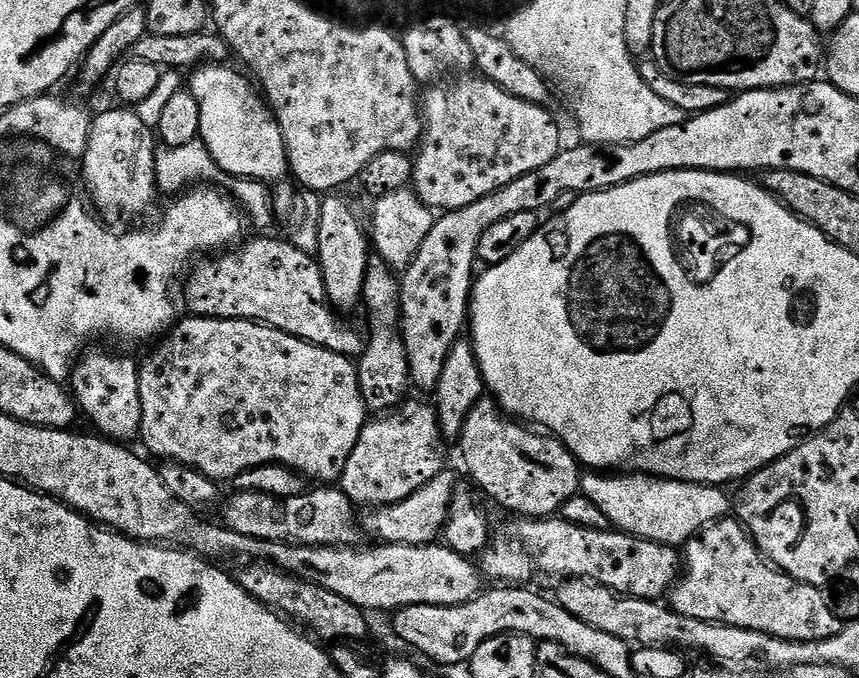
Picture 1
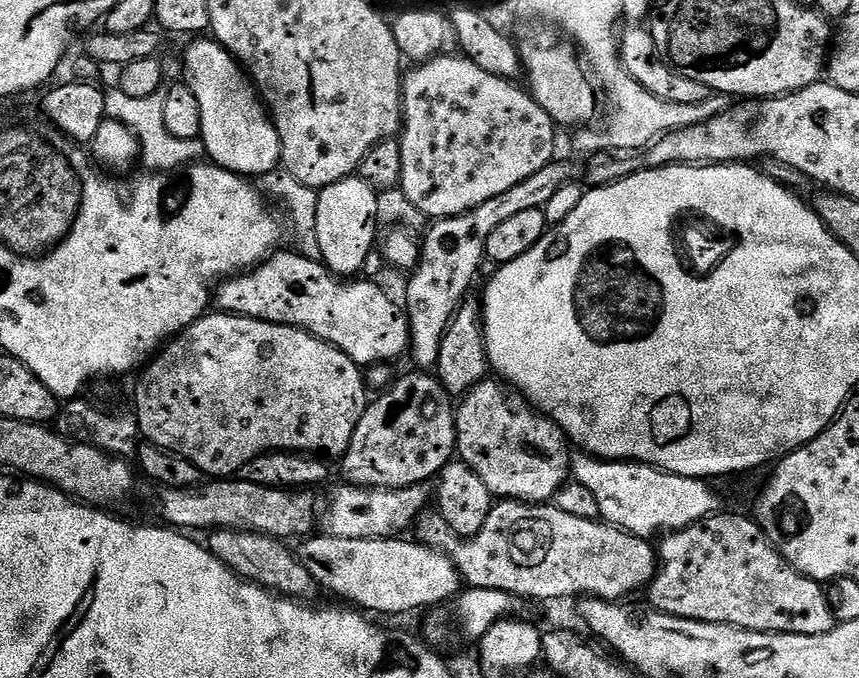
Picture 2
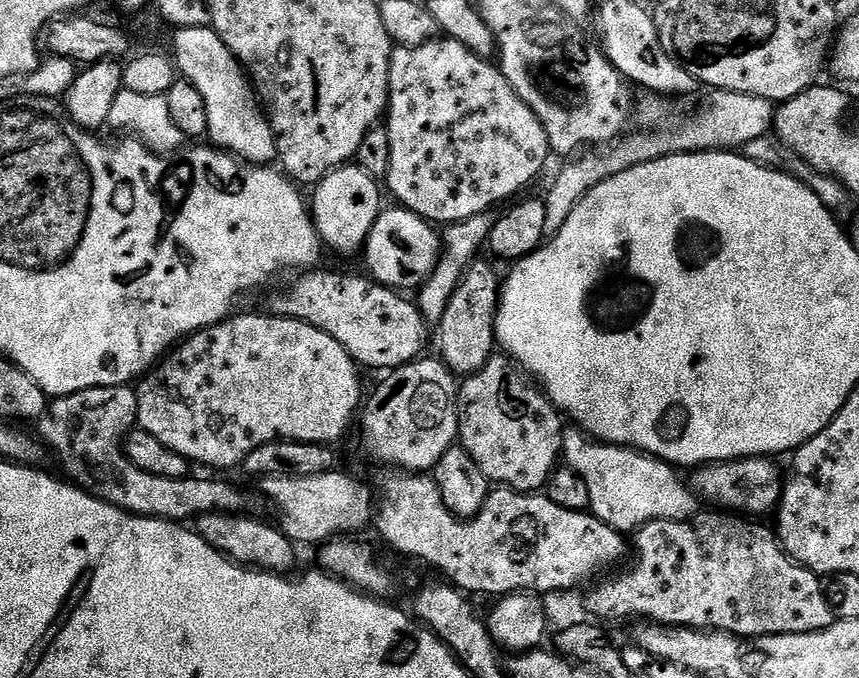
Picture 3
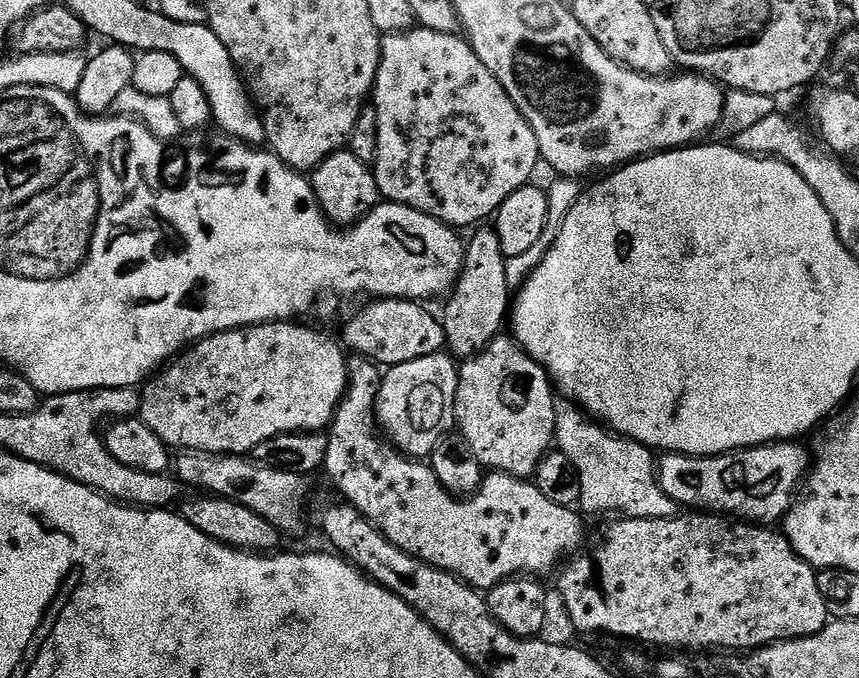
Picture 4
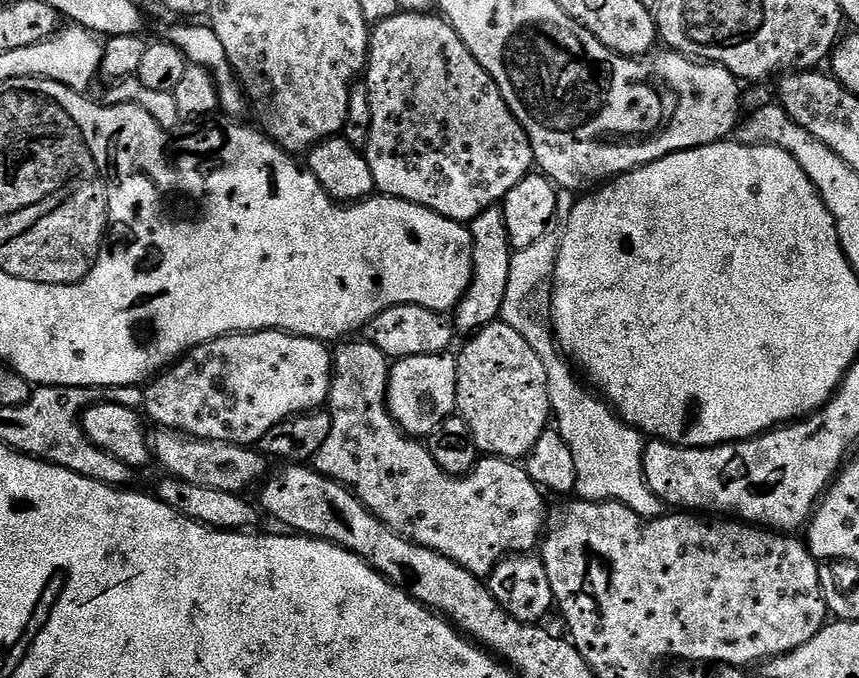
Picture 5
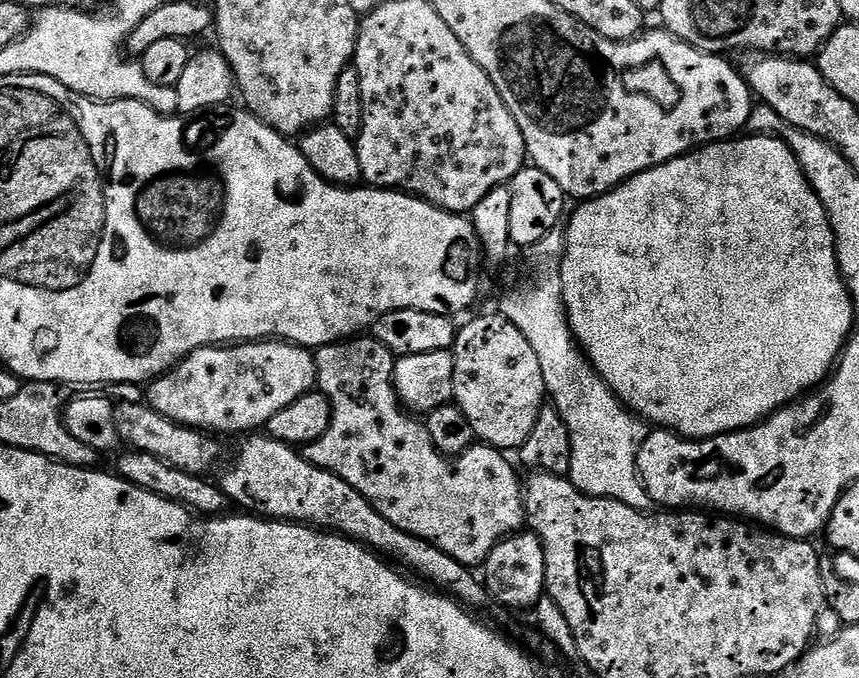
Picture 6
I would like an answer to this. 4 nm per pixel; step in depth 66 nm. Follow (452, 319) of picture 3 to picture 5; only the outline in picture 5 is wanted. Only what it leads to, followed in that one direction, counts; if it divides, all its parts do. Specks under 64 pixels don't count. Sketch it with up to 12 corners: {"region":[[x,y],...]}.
{"region":[[499,207],[470,222],[472,281],[457,333],[500,320],[514,249]]}

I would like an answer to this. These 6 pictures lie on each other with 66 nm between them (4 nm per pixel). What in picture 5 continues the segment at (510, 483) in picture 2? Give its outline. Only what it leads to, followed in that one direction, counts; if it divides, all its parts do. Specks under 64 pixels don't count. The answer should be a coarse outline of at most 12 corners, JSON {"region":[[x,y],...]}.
{"region":[[514,326],[467,337],[456,412],[477,453],[549,431],[546,366]]}

